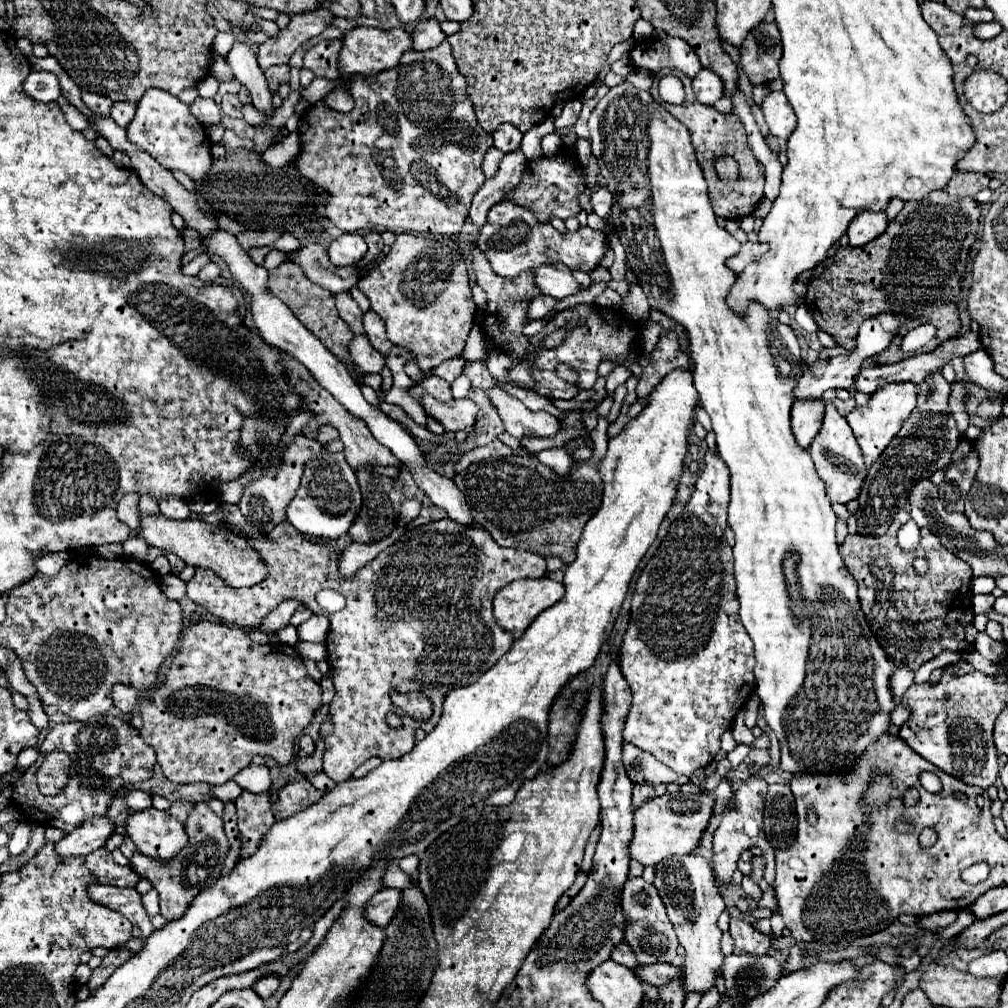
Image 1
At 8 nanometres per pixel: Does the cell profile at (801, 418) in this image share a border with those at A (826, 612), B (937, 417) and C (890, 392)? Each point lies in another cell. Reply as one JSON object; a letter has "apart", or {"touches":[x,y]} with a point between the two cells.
{"A":{"touches":[792,430]},"B":"apart","C":"apart"}

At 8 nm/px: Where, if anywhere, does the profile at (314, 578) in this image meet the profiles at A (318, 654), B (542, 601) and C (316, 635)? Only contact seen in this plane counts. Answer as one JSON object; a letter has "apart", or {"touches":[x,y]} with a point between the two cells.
{"A":{"touches":[326,651]},"B":{"touches":[498,592]},"C":{"touches":[329,624]}}

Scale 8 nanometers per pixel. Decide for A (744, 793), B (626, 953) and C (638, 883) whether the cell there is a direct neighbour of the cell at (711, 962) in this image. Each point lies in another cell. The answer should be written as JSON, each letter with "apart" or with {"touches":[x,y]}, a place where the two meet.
{"A":{"touches":[714,874]},"B":"apart","C":{"touches":[668,915]}}

